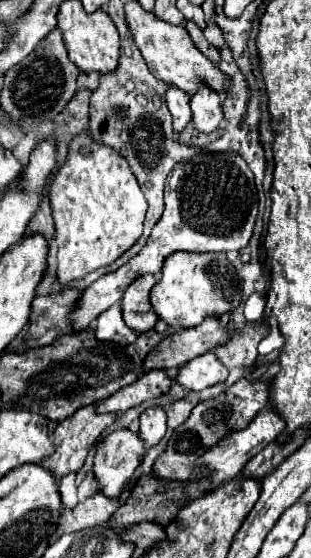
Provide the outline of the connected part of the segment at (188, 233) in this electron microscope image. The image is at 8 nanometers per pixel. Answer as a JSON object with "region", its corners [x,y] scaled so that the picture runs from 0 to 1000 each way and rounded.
{"region":[[[637,274],[585,292],[572,292],[534,324],[534,375],[514,396],[495,403],[476,435],[457,450],[373,486],[328,493],[289,514],[264,522],[244,550],[225,561],[232,590],[270,593],[302,582],[315,565],[379,543],[405,514],[450,493],[489,489],[514,493],[521,471],[540,457],[566,450],[682,450],[733,453],[746,446],[772,450],[797,439],[817,410],[817,392],[830,382],[830,349],[817,335],[817,314],[791,289],[752,274]]]}

